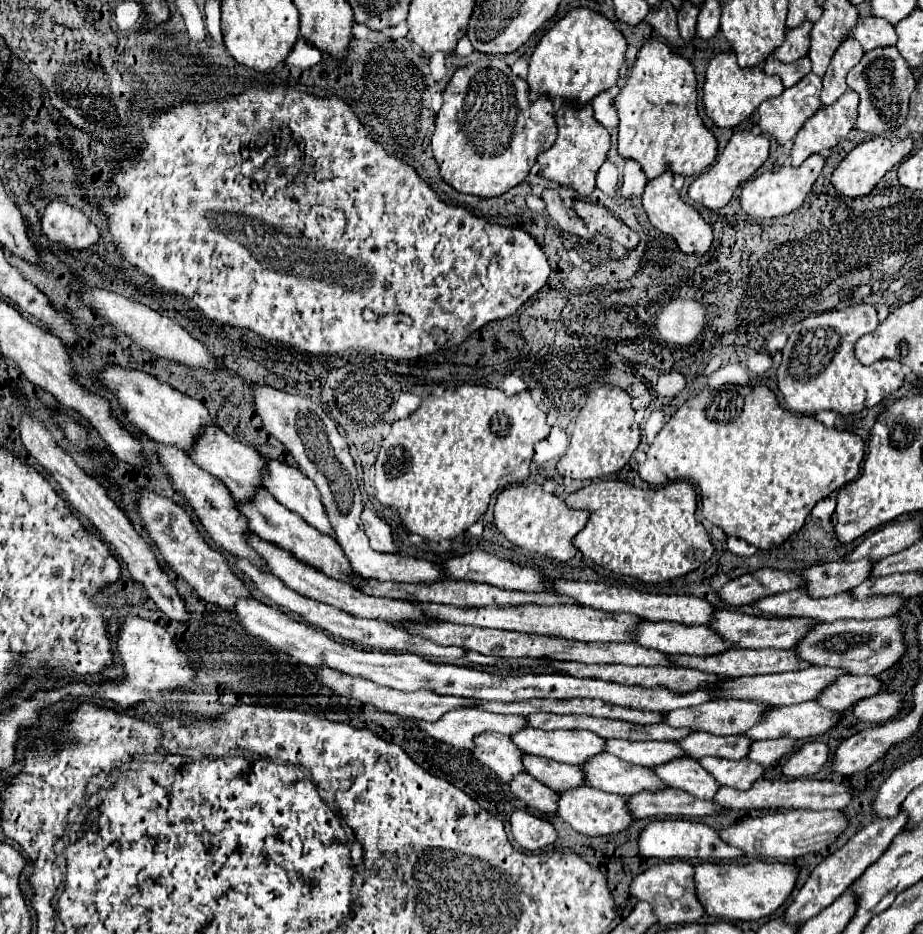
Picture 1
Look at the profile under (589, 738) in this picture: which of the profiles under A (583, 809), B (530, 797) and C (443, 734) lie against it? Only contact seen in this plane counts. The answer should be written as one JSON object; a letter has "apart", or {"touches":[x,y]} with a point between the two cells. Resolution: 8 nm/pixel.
{"A":"apart","B":"apart","C":{"touches":[520,730]}}

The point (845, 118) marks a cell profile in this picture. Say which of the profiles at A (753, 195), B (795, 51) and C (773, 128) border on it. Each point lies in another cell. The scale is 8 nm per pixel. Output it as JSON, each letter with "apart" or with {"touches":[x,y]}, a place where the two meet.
{"A":{"touches":[804,160]},"B":"apart","C":{"touches":[803,124]}}

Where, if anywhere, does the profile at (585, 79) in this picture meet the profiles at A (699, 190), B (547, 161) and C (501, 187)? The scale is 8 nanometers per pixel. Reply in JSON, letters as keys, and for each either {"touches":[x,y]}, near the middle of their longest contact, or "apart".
{"A":"apart","B":{"touches":[576,106]},"C":{"touches":[538,98]}}

